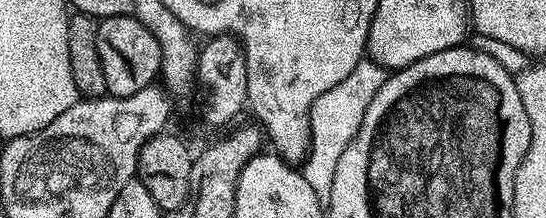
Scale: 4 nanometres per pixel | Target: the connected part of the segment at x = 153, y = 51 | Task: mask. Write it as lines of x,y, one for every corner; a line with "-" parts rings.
110,16
99,19
96,27
98,60
102,60
102,76
106,76
108,94
114,98
134,96
142,88
153,85
160,72
158,40
138,20
130,16

